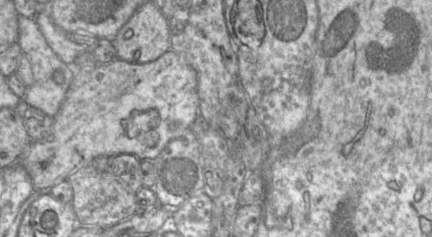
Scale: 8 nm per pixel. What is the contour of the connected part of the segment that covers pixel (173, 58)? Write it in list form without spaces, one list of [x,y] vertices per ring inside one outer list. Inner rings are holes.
[[[174,50],[144,64],[116,58],[95,68],[77,69],[60,110],[53,117],[50,139],[31,142],[17,162],[28,171],[35,191],[49,192],[53,186],[68,180],[73,172],[91,164],[99,156],[132,154],[141,161],[154,161],[171,140],[191,129],[199,115],[197,83],[195,70]],[[149,110],[158,112],[158,125],[130,138],[126,131],[127,120]],[[150,136],[157,136],[153,147],[146,145]]]

